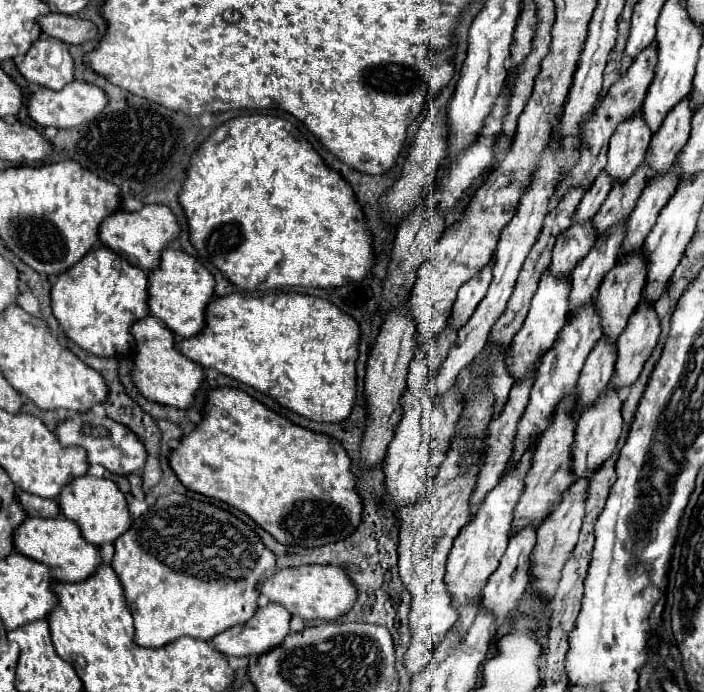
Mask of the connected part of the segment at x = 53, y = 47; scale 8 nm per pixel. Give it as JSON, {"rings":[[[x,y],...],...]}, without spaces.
{"rings":[[[39,36],[29,52],[17,62],[19,74],[33,84],[59,90],[73,82],[73,58],[61,40]]]}

